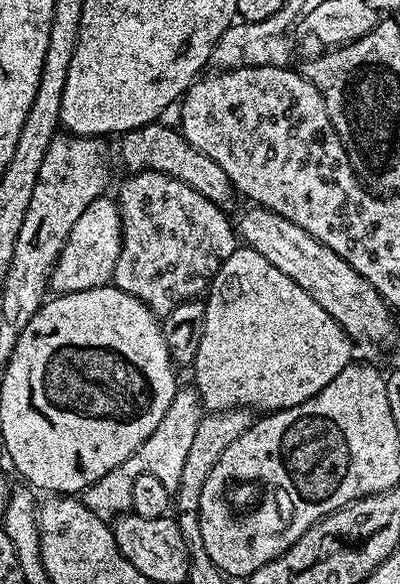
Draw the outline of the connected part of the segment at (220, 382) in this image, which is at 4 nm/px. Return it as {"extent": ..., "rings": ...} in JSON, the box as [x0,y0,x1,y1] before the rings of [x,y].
{"extent":[191,246,354,412],"rings":[[[238,246],[233,251],[231,258],[227,258],[227,262],[223,262],[223,266],[209,284],[203,303],[205,305],[203,338],[199,338],[199,350],[193,359],[191,373],[193,372],[194,380],[192,383],[195,385],[197,393],[201,395],[201,407],[209,412],[222,412],[228,408],[280,410],[299,406],[303,402],[307,402],[307,398],[319,394],[319,390],[323,390],[323,386],[327,386],[327,382],[331,382],[331,378],[335,378],[335,374],[339,374],[339,370],[343,370],[354,359],[354,341],[350,340],[349,335],[342,330],[339,322],[335,322],[335,318],[331,318],[331,314],[327,314],[327,310],[323,310],[323,306],[319,306],[319,302],[315,302],[315,298],[311,298],[311,294],[307,294],[307,290],[303,290],[303,286],[299,286],[291,278],[287,278],[287,274],[283,274],[283,270],[275,270],[275,266],[271,266],[271,262],[267,262],[267,258],[263,258],[263,254],[259,254],[254,248]]]}

